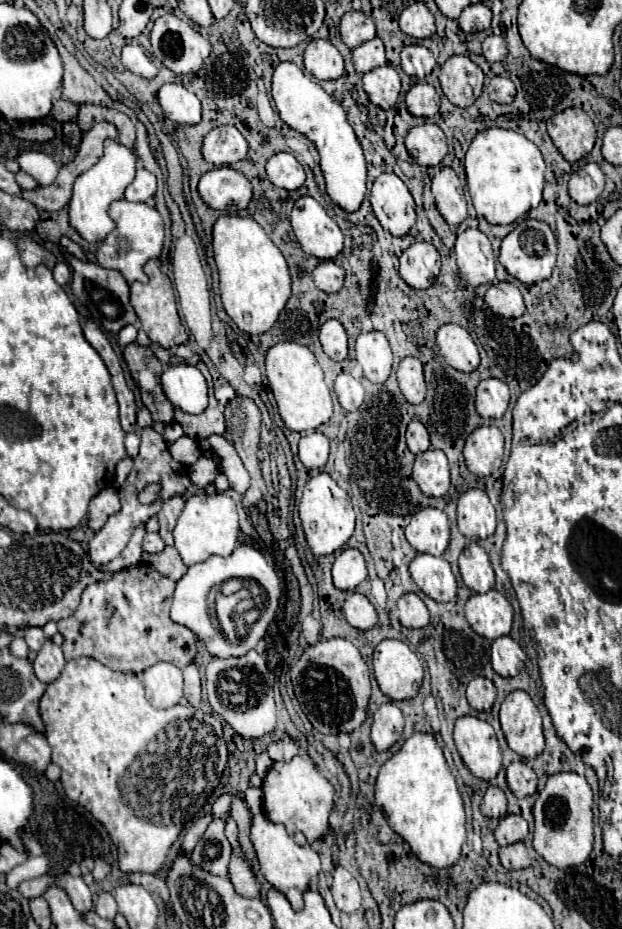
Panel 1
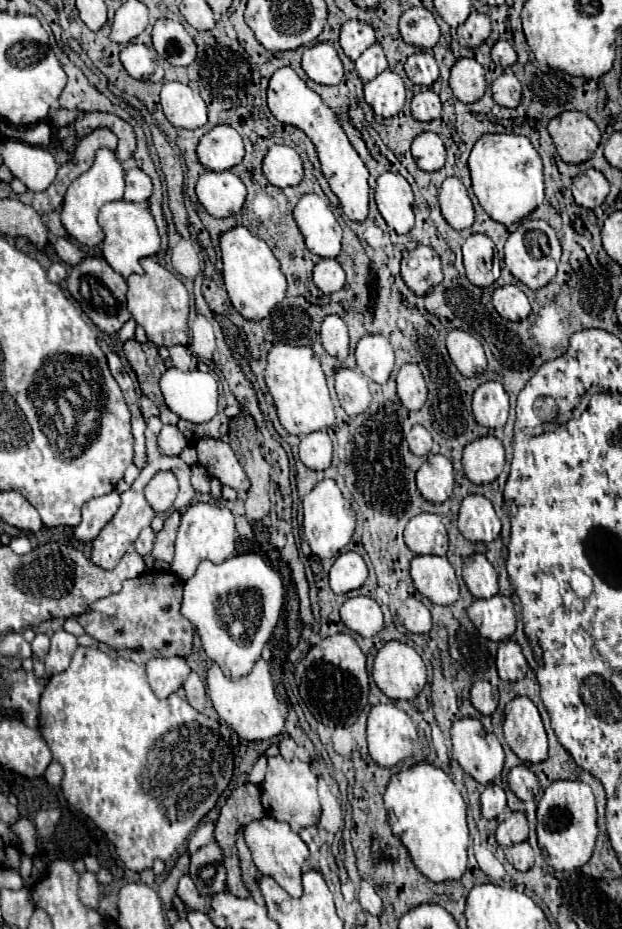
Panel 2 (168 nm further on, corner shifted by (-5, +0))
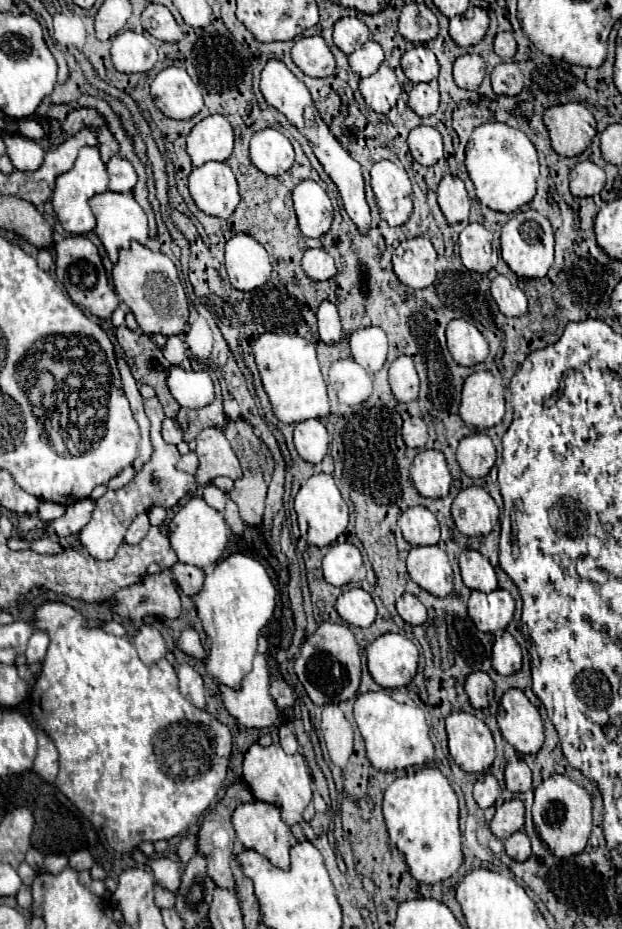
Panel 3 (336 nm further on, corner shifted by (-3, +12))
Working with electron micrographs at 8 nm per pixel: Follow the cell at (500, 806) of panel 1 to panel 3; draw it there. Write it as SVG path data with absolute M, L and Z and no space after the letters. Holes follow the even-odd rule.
M483 774L483 778L479 778L477 784L475 784L473 796L475 796L475 802L477 802L481 808L493 806L493 804L497 802L497 798L501 796L501 788L499 788L497 778L491 776L491 774Z

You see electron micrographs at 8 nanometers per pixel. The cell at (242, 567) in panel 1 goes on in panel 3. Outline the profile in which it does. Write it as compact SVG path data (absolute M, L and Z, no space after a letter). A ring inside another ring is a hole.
M231 554L215 564L213 572L205 576L203 590L193 596L193 602L203 630L211 638L211 652L205 666L215 682L239 690L241 680L251 670L253 656L257 654L259 632L273 616L275 596L275 586L261 562L245 554Z

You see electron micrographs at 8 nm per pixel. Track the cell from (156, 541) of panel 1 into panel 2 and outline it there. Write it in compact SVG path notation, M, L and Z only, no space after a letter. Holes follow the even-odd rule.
M147 526L141 530L139 538L135 540L135 548L139 554L149 554L153 550L153 546L155 546L155 532Z

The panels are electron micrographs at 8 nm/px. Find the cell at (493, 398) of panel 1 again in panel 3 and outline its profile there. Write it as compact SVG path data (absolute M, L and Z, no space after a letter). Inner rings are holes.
M475 372L463 382L463 394L459 402L459 418L467 426L485 430L497 426L505 416L503 386L491 372Z

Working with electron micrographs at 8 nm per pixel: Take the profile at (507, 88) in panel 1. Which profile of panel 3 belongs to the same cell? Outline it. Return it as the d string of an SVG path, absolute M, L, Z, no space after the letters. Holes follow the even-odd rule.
M501 62L491 72L491 82L495 94L517 96L523 90L523 74L513 62Z

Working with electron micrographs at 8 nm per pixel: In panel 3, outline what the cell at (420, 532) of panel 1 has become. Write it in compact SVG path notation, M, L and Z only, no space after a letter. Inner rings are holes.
M423 506L409 508L401 514L399 520L403 538L411 546L431 546L439 542L439 522L437 518Z

